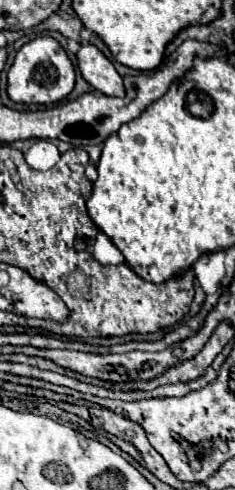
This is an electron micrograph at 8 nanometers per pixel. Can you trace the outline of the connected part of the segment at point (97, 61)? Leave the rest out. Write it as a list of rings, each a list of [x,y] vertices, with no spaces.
[[[82,45],[78,51],[78,67],[82,71],[82,77],[100,93],[120,97],[124,95],[124,83],[114,65],[104,57],[104,53],[98,47]]]

